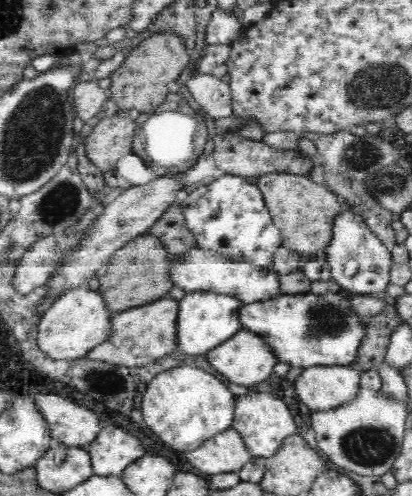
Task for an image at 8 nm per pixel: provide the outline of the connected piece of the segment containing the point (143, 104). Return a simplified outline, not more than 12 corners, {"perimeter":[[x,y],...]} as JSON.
{"perimeter":[[152,33],[111,74],[109,108],[154,112],[188,64],[186,41]]}

